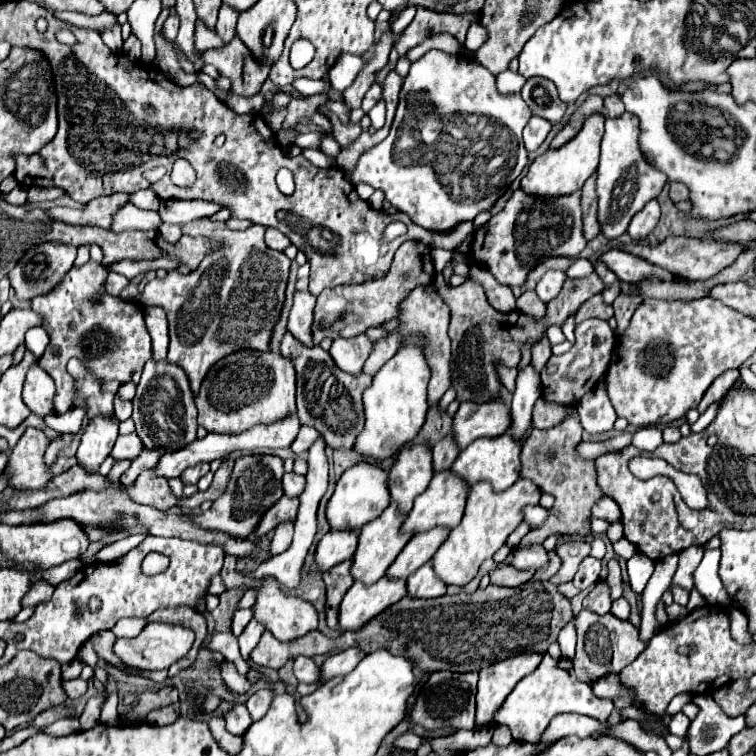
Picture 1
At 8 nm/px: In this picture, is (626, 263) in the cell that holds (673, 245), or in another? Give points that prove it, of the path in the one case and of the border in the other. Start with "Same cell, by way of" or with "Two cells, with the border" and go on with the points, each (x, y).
Two cells, with the border (617, 246), (629, 253), (635, 254), (637, 257), (643, 258), (645, 261), (665, 268), (675, 277)

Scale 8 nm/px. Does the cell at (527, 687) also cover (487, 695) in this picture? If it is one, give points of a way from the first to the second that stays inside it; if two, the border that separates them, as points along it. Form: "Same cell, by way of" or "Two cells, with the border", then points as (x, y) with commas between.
Two cells, with the border (495, 722), (496, 712), (500, 710), (505, 699), (512, 693), (513, 687), (516, 687), (516, 684), (522, 678), (534, 672), (540, 663)

